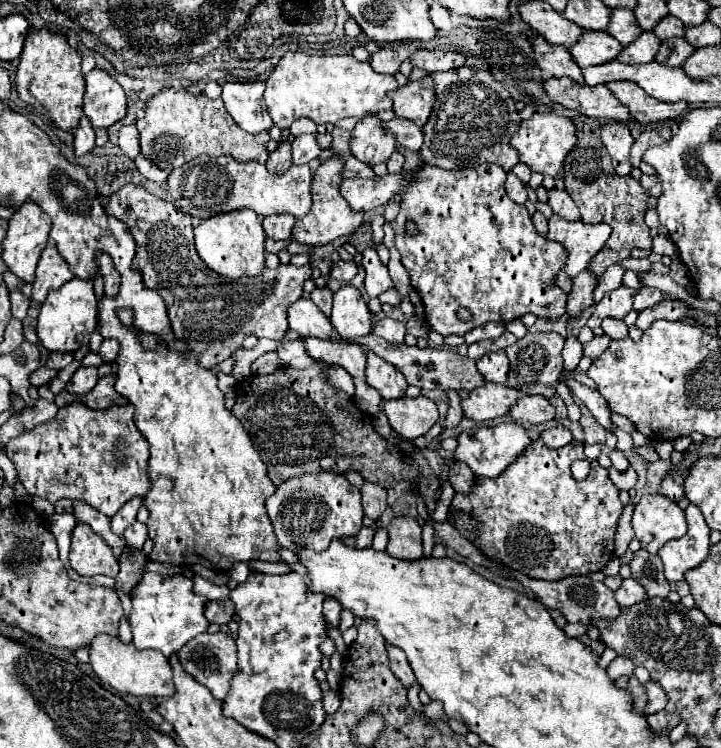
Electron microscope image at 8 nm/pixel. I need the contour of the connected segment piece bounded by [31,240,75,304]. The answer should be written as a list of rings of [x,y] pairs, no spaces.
[[[47,242],[47,248],[41,254],[39,266],[37,266],[37,278],[33,282],[33,292],[31,292],[31,300],[43,304],[43,300],[47,298],[49,290],[57,290],[61,288],[65,282],[69,282],[73,276],[73,272],[69,270],[67,262],[61,258],[61,254],[57,252],[57,246],[53,246],[53,242]]]

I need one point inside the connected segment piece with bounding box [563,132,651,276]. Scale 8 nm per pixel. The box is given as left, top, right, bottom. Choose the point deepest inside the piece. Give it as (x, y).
(601, 196)

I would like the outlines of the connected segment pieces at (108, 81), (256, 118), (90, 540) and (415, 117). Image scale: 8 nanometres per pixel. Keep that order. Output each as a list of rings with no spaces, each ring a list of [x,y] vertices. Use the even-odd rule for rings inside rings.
[[[91,70],[85,76],[87,90],[85,90],[85,116],[91,120],[91,126],[109,128],[125,116],[127,98],[123,88],[105,72],[105,70]]]
[[[227,82],[223,84],[223,104],[231,118],[249,134],[267,132],[273,126],[263,102],[263,82]]]
[[[77,524],[73,530],[69,564],[79,576],[111,576],[119,572],[119,560],[113,558],[111,548],[93,534],[89,524]]]
[[[423,78],[419,82],[409,82],[407,86],[389,94],[389,98],[393,100],[395,116],[407,118],[407,120],[415,122],[419,128],[423,128],[433,110],[433,102],[435,102],[433,82],[431,82],[431,78]]]

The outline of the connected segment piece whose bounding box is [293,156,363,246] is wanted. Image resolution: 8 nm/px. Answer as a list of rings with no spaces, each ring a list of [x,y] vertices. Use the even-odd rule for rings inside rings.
[[[335,156],[335,158],[327,160],[325,164],[321,164],[315,170],[313,182],[311,182],[311,198],[313,198],[311,210],[303,218],[299,218],[295,222],[295,226],[293,226],[293,238],[299,244],[303,244],[303,246],[323,246],[323,244],[333,242],[339,236],[353,234],[361,226],[363,214],[361,212],[353,212],[349,208],[349,204],[345,202],[345,198],[339,194],[339,184],[343,180],[341,168],[343,168],[343,162]]]

